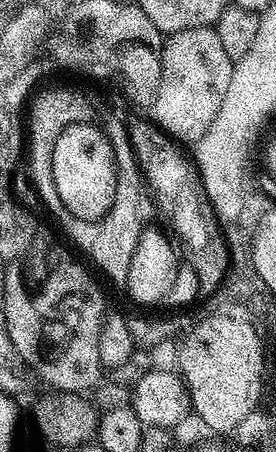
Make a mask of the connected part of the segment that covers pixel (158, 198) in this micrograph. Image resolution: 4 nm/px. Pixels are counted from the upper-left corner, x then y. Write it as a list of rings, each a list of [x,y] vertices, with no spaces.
[[[147,116],[144,117],[127,118],[128,138],[132,144],[132,150],[136,156],[137,163],[140,164],[144,181],[148,184],[148,191],[152,194],[152,200],[159,216],[161,213],[168,220],[169,227],[176,232],[177,238],[175,237],[175,240],[178,242],[178,245],[178,240],[180,240],[181,246],[179,245],[179,248],[182,250],[183,260],[184,257],[188,260],[186,262],[187,268],[192,269],[194,275],[198,275],[199,296],[208,299],[220,285],[224,284],[224,277],[227,275],[229,267],[228,241],[225,237],[225,230],[222,228],[222,222],[216,216],[214,207],[206,195],[206,187],[200,178],[199,168],[190,169],[188,175],[178,175],[178,161],[182,161],[184,169],[186,169],[186,165],[190,164],[186,163],[186,159],[182,159],[182,154],[184,154],[185,150],[173,138],[169,137],[155,121]]]

